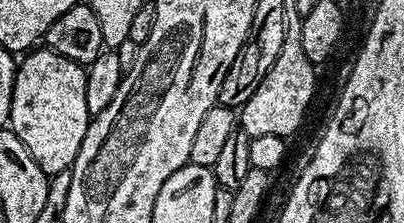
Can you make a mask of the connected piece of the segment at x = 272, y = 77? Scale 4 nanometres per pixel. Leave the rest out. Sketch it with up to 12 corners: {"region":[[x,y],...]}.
{"region":[[301,19],[240,109],[247,137],[290,135],[314,100]]}

